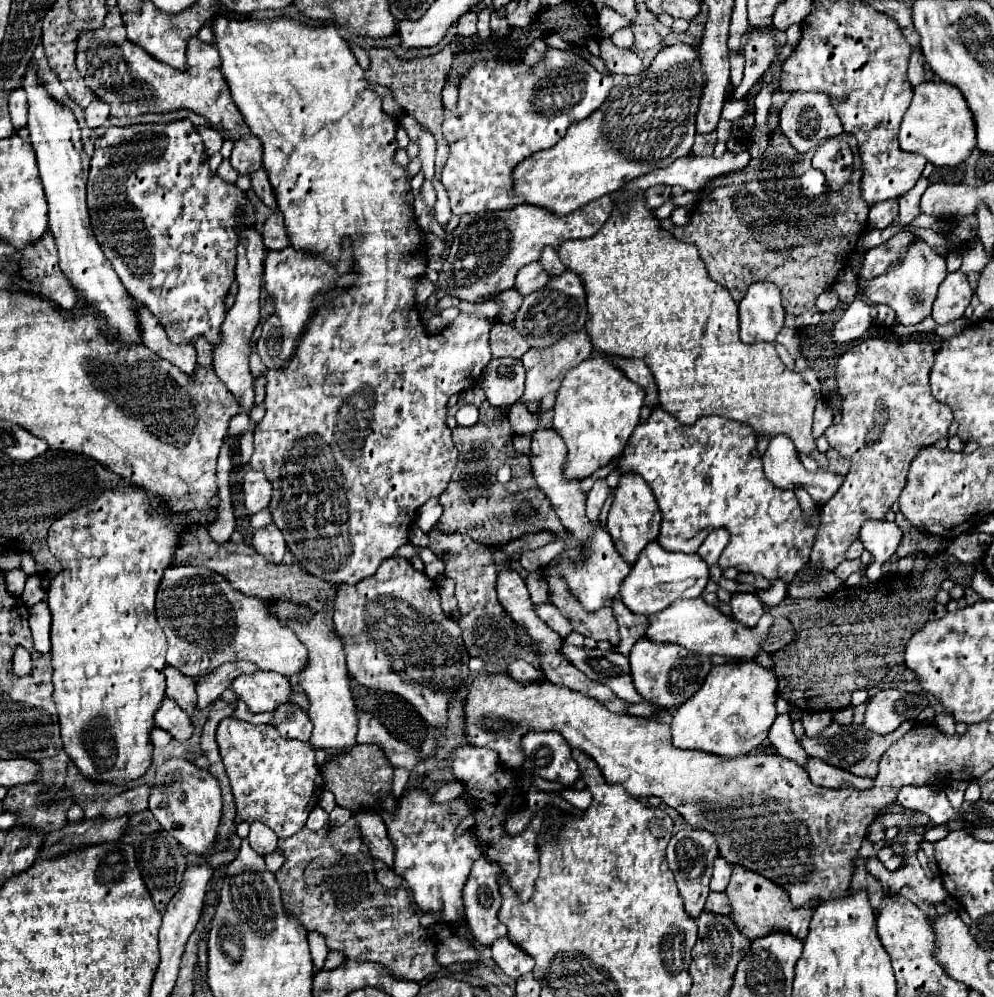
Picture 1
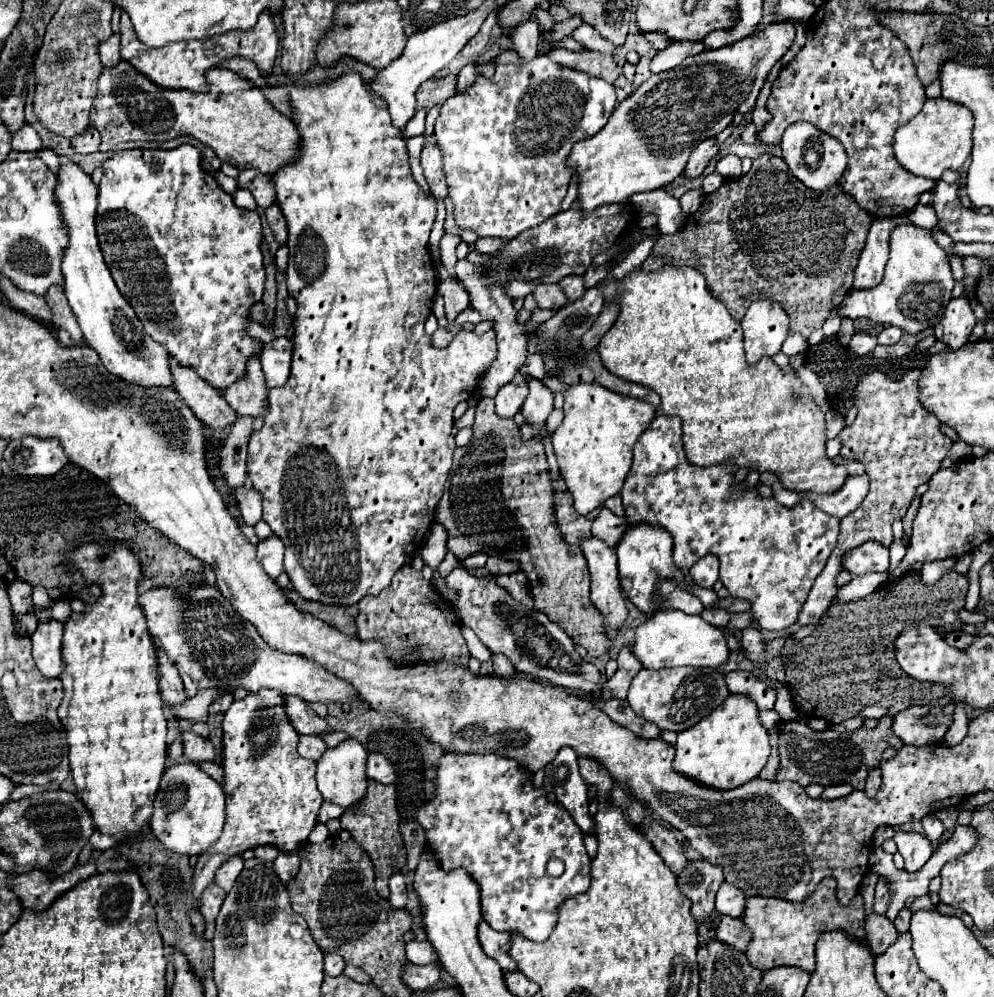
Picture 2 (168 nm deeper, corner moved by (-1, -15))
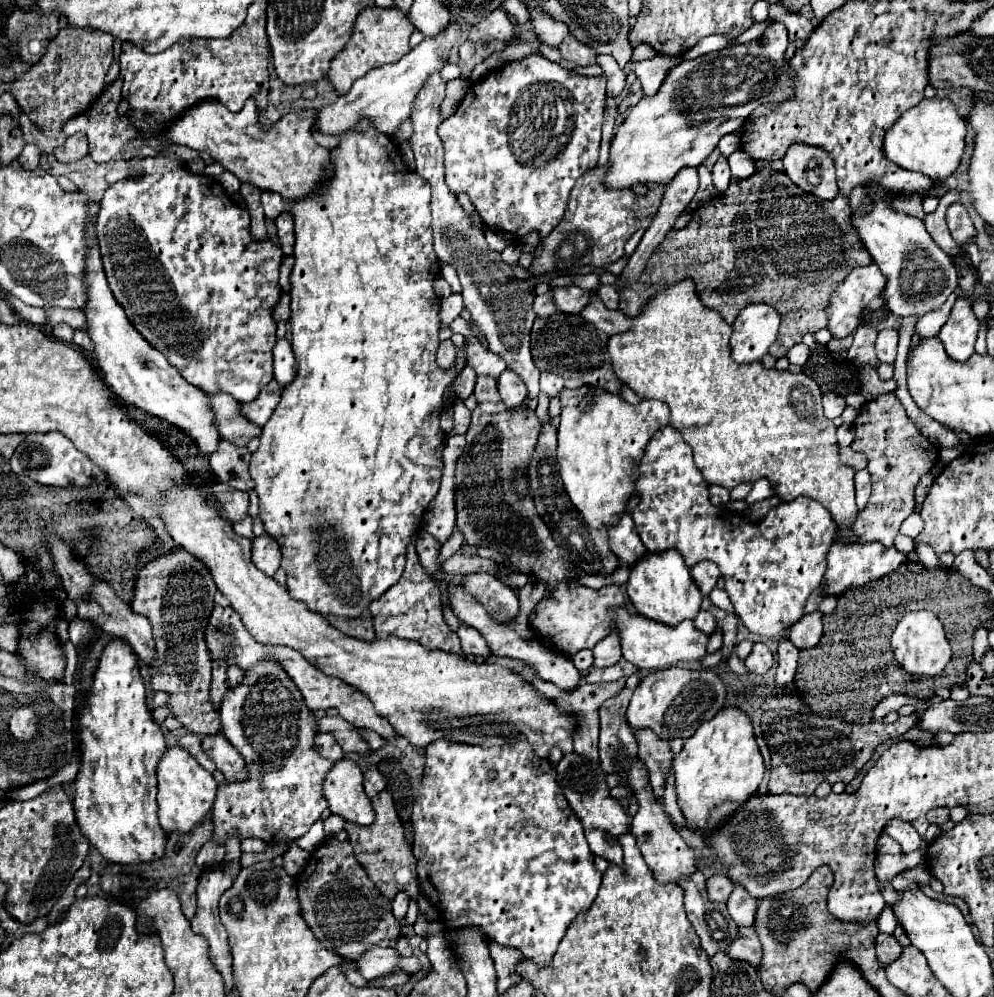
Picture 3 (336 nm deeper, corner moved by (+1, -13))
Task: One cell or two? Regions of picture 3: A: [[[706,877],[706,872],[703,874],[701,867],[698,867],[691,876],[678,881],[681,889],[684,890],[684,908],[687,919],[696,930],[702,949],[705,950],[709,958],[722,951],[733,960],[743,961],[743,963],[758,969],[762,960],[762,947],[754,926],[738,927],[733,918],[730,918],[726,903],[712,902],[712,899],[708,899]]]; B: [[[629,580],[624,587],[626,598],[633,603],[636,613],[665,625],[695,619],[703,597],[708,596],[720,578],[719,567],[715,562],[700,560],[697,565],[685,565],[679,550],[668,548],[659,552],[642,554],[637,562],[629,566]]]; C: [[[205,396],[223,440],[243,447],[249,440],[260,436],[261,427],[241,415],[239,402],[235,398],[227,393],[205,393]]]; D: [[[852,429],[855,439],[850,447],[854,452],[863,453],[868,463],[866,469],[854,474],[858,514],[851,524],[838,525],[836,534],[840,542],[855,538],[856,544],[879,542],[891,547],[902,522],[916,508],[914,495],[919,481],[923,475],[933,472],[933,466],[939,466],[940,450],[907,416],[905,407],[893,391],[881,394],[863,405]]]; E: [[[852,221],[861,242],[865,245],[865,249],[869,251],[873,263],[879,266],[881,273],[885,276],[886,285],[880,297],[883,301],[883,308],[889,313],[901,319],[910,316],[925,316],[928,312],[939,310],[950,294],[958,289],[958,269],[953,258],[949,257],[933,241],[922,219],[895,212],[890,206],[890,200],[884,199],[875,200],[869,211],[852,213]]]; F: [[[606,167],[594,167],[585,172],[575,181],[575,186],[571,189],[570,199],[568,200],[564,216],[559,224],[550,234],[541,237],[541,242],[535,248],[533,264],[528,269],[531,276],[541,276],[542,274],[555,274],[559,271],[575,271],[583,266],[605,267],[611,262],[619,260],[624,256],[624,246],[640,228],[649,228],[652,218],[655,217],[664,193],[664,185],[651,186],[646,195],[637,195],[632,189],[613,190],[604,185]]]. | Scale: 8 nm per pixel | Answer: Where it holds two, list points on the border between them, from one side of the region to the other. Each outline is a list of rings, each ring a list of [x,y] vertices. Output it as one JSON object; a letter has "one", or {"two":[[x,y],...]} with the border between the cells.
{"A":{"two":[[738,927],[735,936],[728,943],[726,953]]},"B":{"two":[[690,567],[690,575],[704,596]]},"C":"one","D":{"two":[[865,469],[869,472],[871,490],[866,503],[860,511]]},"E":"one","F":"one"}

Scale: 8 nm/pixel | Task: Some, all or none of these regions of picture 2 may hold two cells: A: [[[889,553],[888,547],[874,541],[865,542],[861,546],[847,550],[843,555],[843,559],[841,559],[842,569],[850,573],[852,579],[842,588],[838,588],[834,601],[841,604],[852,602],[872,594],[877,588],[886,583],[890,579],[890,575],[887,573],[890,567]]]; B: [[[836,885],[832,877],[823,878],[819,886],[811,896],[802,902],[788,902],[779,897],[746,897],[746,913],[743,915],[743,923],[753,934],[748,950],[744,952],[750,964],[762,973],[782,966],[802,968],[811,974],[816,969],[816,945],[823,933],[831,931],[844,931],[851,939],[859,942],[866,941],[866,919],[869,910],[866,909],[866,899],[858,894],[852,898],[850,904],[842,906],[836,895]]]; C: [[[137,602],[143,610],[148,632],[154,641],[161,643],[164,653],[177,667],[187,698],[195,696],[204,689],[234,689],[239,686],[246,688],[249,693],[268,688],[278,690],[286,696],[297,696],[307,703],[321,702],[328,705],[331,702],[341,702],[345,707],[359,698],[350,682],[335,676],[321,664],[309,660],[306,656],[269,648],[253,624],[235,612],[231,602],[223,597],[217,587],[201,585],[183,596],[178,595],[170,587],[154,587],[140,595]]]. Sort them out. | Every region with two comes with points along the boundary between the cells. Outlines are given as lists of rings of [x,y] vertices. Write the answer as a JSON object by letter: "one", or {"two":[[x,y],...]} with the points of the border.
{"A":{"two":[[886,573],[869,572],[852,577]]},"B":"one","C":"one"}

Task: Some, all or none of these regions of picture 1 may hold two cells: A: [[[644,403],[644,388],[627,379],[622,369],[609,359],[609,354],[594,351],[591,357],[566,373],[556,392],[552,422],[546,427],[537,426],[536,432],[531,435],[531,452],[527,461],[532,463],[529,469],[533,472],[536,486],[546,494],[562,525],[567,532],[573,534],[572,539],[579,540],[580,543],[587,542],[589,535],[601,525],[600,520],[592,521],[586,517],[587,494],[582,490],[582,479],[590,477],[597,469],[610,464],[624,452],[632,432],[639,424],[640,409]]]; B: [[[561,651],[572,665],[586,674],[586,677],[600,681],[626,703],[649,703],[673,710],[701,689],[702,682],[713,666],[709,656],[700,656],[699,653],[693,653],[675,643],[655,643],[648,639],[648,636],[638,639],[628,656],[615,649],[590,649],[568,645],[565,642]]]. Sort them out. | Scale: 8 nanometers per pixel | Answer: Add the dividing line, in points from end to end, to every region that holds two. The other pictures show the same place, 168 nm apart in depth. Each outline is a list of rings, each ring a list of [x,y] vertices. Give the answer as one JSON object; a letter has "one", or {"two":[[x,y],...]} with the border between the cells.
{"A":{"two":[[550,423],[550,427],[562,439],[566,447],[564,472],[569,477],[582,478]]},"B":{"two":[[627,656],[631,679],[635,689],[644,698],[653,703]]}}

